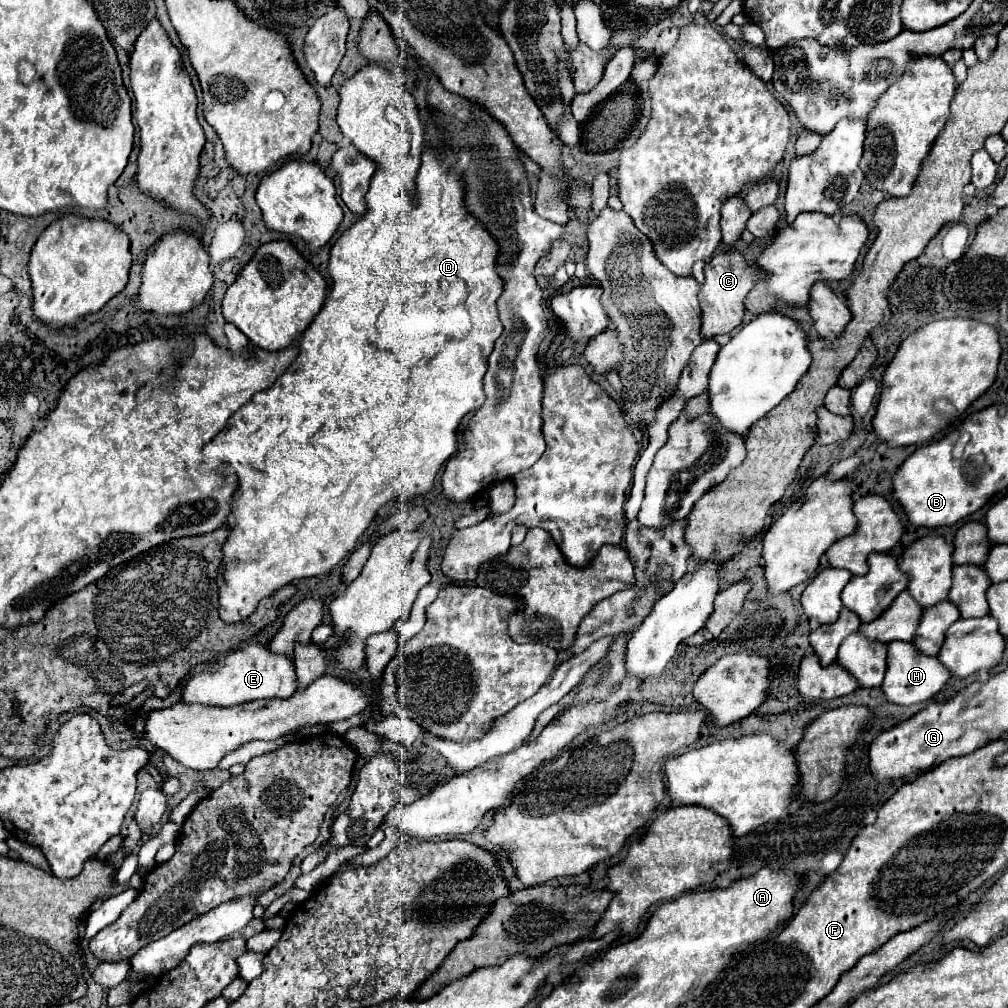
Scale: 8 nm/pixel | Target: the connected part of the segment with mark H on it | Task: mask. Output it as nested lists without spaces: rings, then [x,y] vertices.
[[[894,642],[894,644],[888,644],[886,676],[880,690],[888,702],[898,706],[912,706],[912,704],[930,700],[936,692],[940,692],[940,688],[946,684],[948,678],[950,674],[946,672],[946,668],[942,668],[942,664],[938,664],[938,658],[922,656],[912,646],[912,642]]]

